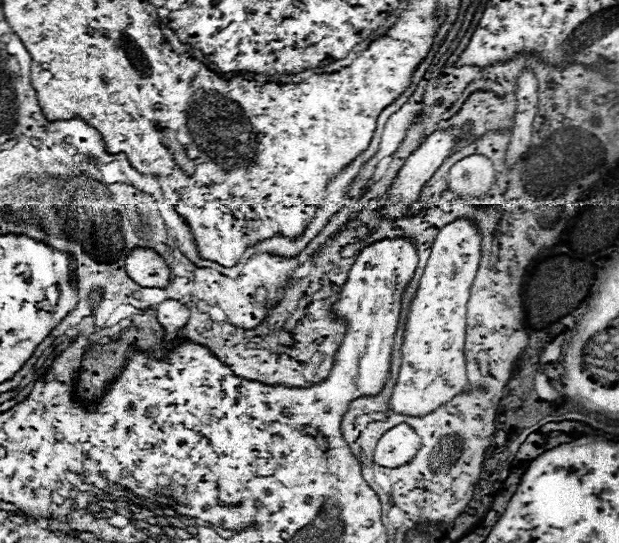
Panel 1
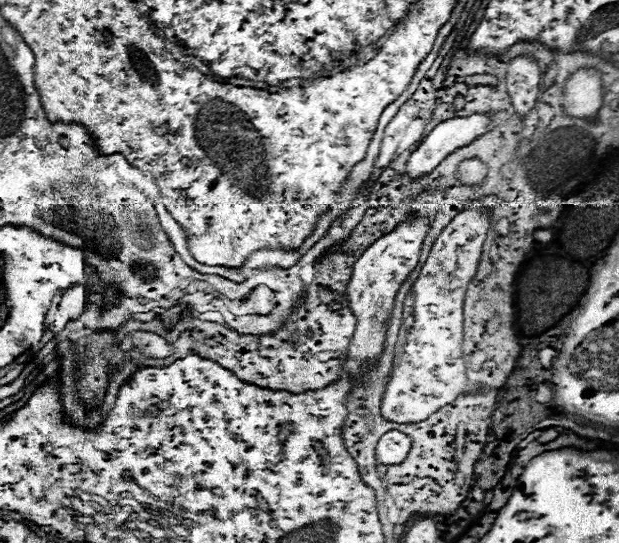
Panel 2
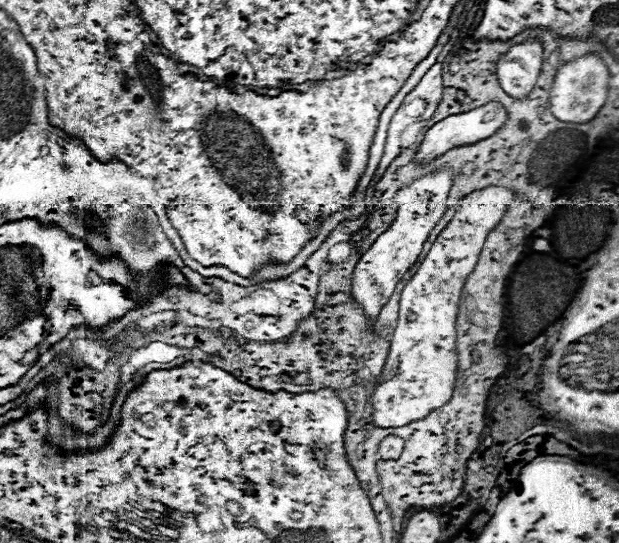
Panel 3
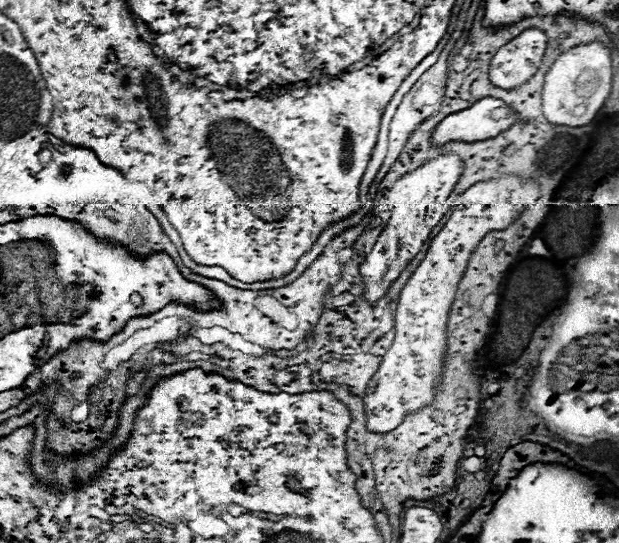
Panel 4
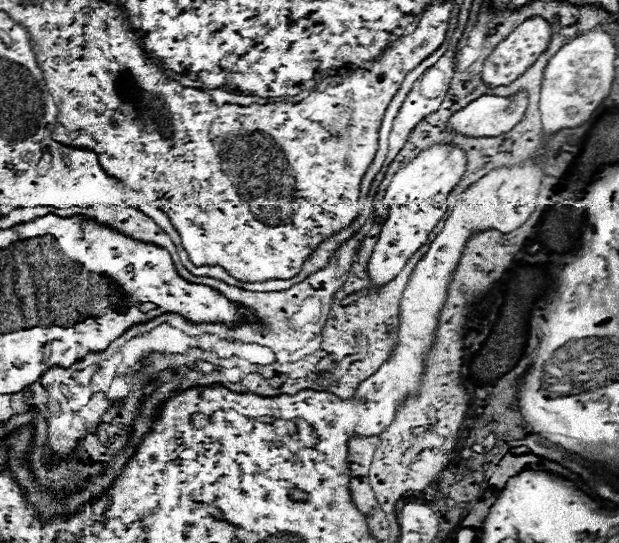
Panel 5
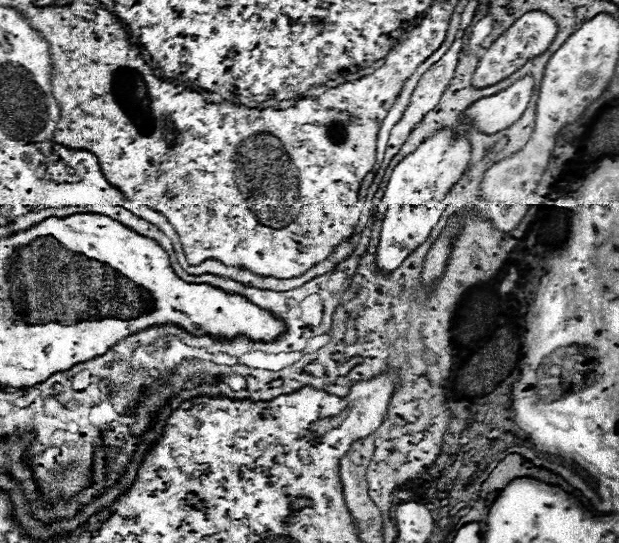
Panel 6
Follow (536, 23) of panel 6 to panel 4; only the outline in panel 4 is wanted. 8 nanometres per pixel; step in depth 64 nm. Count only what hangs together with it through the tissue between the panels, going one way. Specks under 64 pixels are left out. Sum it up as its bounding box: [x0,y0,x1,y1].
[490,28,546,90]

